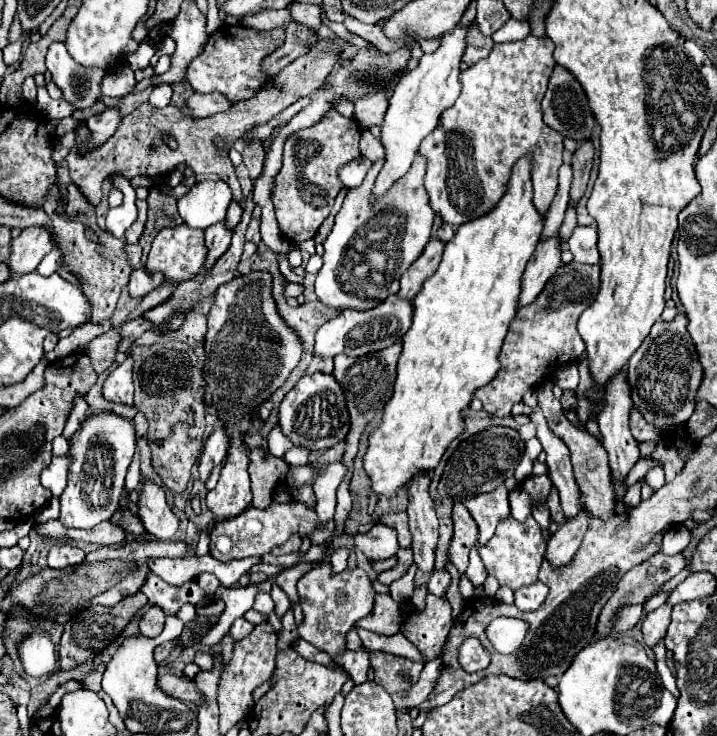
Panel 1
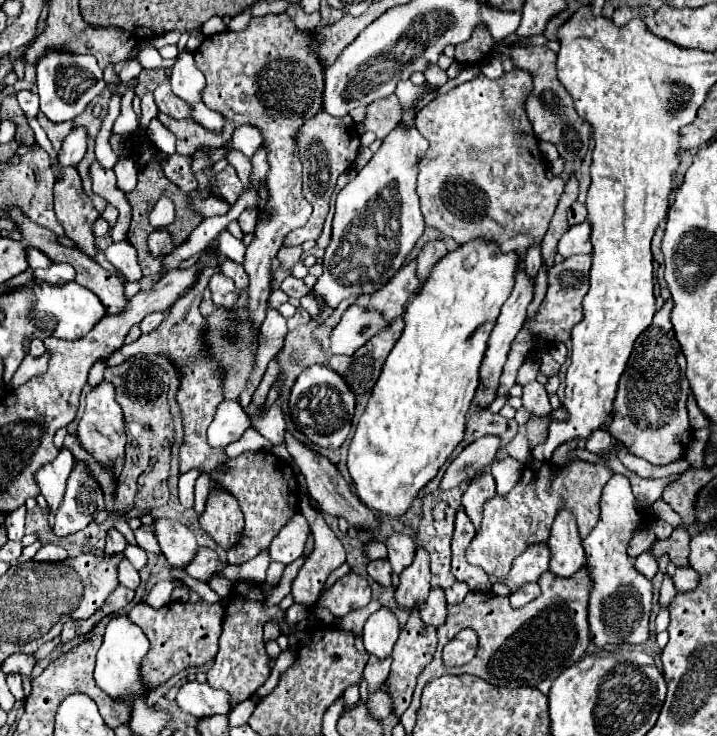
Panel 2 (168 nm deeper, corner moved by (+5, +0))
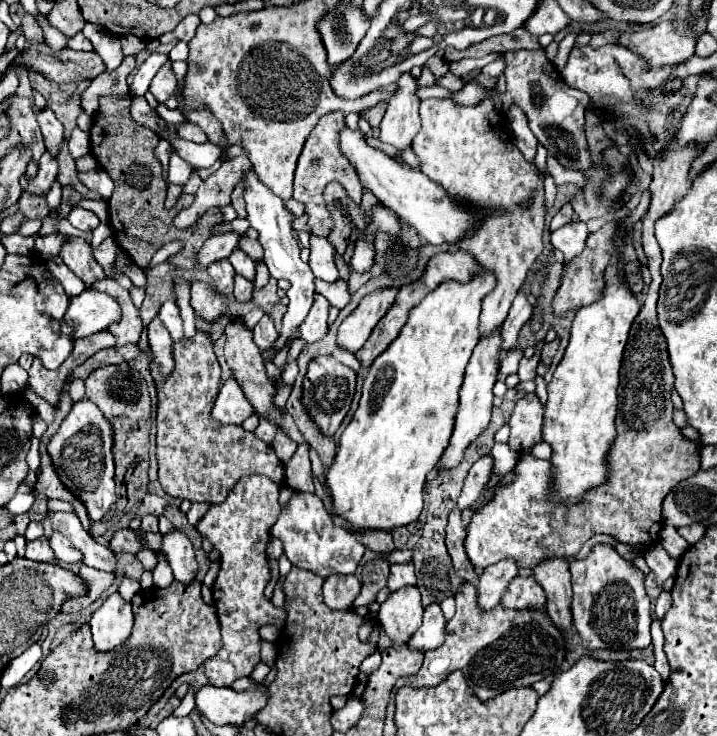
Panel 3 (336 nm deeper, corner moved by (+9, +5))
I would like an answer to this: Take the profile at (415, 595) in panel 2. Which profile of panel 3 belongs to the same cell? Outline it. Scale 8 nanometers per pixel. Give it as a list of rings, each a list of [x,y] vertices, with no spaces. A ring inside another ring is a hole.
[[[407,586],[393,592],[391,598],[381,604],[381,610],[377,614],[377,620],[385,634],[391,638],[393,646],[407,644],[411,636],[419,630],[421,618],[421,594],[415,586]]]

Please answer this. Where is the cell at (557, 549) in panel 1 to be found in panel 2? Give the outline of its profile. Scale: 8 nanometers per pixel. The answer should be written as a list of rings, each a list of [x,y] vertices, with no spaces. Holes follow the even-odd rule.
[[[547,543],[543,545],[531,545],[525,553],[521,553],[511,567],[509,577],[503,581],[509,585],[511,591],[515,591],[519,585],[527,581],[537,581],[545,571],[549,571],[551,553],[547,549]]]

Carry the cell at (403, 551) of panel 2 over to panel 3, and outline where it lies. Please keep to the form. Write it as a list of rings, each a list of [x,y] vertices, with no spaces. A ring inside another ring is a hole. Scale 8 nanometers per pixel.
[[[407,562],[407,564],[391,564],[387,588],[391,592],[397,592],[399,588],[405,588],[405,586],[415,586],[413,562]]]

